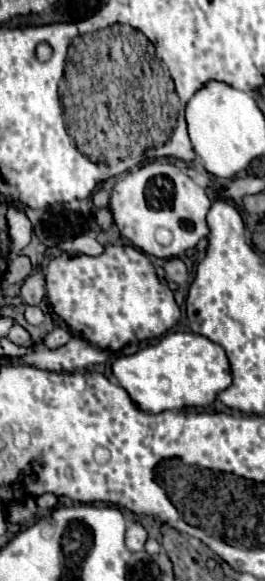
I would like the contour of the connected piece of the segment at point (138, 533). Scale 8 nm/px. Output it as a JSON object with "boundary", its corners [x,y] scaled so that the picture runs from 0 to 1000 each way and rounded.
{"boundary":[[[517,897],[494,900],[487,910],[479,910],[479,924],[472,924],[479,945],[487,948],[540,948],[547,945],[547,931],[555,931],[555,910]]]}

